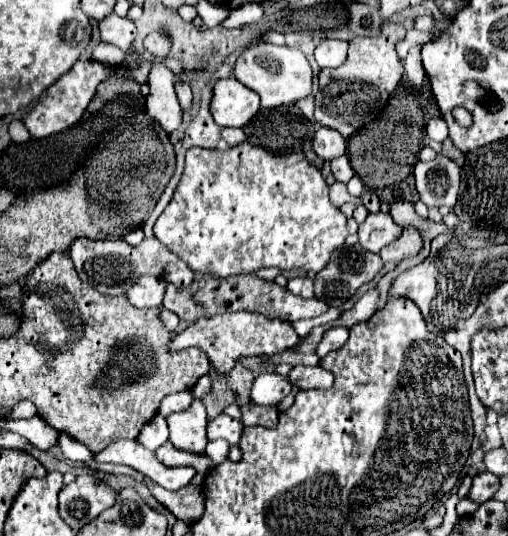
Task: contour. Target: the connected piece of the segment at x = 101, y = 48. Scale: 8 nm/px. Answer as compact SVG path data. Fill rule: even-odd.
M100 42L92 54L92 59L101 62L101 64L117 66L124 62L124 54L119 48Z

